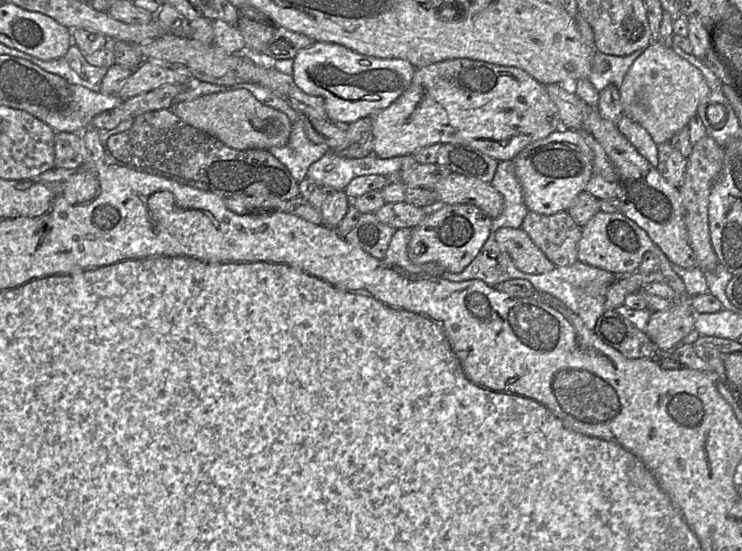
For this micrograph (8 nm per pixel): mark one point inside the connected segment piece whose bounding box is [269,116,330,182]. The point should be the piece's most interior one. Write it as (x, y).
(300, 153)

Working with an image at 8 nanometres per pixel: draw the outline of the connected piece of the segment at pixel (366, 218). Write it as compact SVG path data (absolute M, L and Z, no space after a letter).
M374 213L361 214L355 227L344 238L366 253L384 260L389 243L397 229L380 222Z

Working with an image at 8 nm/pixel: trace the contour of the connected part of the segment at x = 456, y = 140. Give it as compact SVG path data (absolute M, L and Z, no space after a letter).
M456 58L417 68L407 89L387 108L372 117L372 155L389 159L412 155L434 144L462 144L473 147L497 161L512 161L529 143L562 129L558 109L545 86L524 70L469 58Z

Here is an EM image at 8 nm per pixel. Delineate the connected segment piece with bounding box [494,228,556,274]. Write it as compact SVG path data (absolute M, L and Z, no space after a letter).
M501 228L494 238L500 250L507 252L515 267L524 273L543 274L556 267L521 228Z

